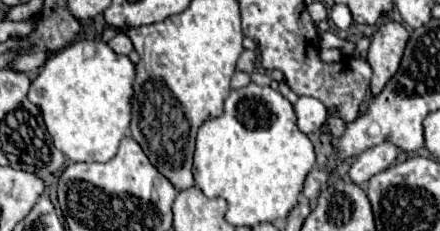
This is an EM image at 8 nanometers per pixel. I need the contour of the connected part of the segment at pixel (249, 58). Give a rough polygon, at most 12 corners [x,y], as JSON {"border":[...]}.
{"border":[[243,51],[237,69],[253,73],[255,51]]}

